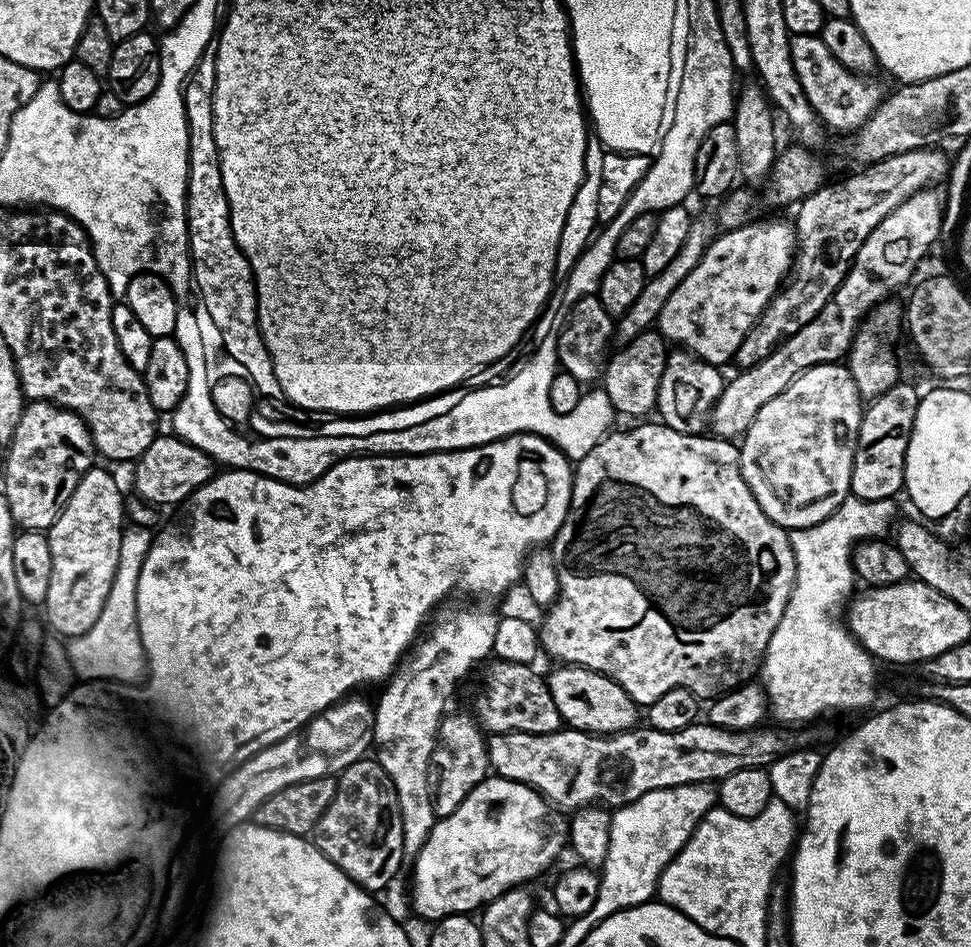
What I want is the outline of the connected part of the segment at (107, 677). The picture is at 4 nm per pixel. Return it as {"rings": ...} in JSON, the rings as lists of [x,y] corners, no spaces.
{"rings":[[[125,523],[122,534],[122,550],[118,550],[118,570],[114,574],[114,586],[110,586],[106,606],[102,606],[102,614],[98,614],[98,622],[94,622],[94,626],[90,626],[90,630],[71,637],[66,644],[69,662],[72,663],[72,671],[81,681],[116,682],[112,680],[124,680],[120,682],[136,682],[139,681],[136,679],[140,675],[142,675],[141,677],[145,675],[146,657],[138,626],[136,599],[138,598],[138,574],[142,574],[142,562],[146,562],[146,554],[152,545],[153,535],[153,529],[148,529],[144,524]]]}

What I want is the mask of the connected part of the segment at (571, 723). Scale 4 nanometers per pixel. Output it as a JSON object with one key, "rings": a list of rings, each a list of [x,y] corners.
{"rings":[[[556,666],[552,673],[547,673],[548,689],[554,698],[554,706],[558,706],[561,721],[569,728],[577,728],[580,732],[595,732],[597,736],[613,736],[616,732],[626,732],[637,727],[637,704],[622,690],[622,686],[615,684],[608,676],[595,672],[589,668],[575,666]]]}

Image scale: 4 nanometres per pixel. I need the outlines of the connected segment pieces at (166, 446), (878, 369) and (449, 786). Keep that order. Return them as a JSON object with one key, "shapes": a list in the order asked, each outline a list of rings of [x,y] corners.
{"shapes":[[[[157,434],[154,442],[135,461],[136,492],[152,504],[183,505],[193,492],[198,491],[206,481],[217,475],[218,465],[210,454],[192,446],[190,442],[175,434]]],[[[889,298],[882,304],[877,304],[863,320],[852,340],[852,348],[846,357],[846,367],[854,378],[854,386],[858,386],[861,397],[871,402],[890,390],[901,379],[900,364],[896,361],[896,343],[902,336],[902,325],[906,320],[903,307],[895,304],[895,299]]],[[[449,711],[440,721],[440,732],[436,735],[436,749],[432,755],[433,765],[438,769],[434,780],[434,803],[440,816],[449,816],[462,806],[462,802],[478,782],[490,775],[488,741],[486,732],[470,711]]]]}

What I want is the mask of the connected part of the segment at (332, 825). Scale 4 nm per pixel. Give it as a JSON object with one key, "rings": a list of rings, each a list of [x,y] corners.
{"rings":[[[375,758],[354,762],[338,777],[335,802],[320,820],[318,847],[361,888],[373,894],[395,878],[404,864],[404,826],[390,774]]]}

